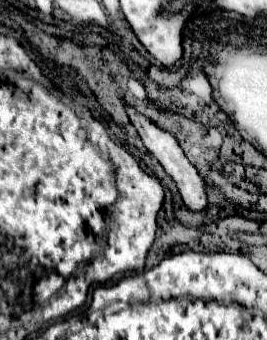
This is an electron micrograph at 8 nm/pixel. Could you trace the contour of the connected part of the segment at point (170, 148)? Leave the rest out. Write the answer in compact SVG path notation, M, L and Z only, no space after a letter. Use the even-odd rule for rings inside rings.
M129 108L129 118L131 118L131 124L135 126L135 130L139 132L139 136L141 136L141 140L143 140L145 148L159 160L159 164L165 168L165 172L175 180L177 190L179 190L179 194L181 194L181 198L183 198L187 210L191 210L191 212L203 212L203 210L207 210L207 204L209 204L209 202L207 202L207 186L205 186L203 178L199 176L197 168L195 168L195 166L187 160L187 156L183 154L183 150L181 150L181 146L177 144L175 136L169 134L169 132L165 132L165 130L161 130L157 124L153 124L153 122L147 120L145 116L137 114L133 108Z

